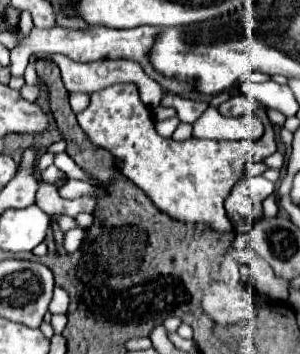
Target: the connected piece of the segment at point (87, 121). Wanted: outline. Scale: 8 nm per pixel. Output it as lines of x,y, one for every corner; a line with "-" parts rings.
111,85
111,89
91,95
89,107
77,115
77,121
95,145
107,147
113,157
123,161
123,175
143,189
157,209
183,223
207,223
217,231
229,231
233,227
225,215
223,203
231,187
243,177
249,163
263,161
277,151
275,131
263,107
247,95
235,95
221,103
221,115
225,117
239,117
245,113
255,113
265,123
265,135
259,141
173,141
155,133
151,111
139,101
135,85

